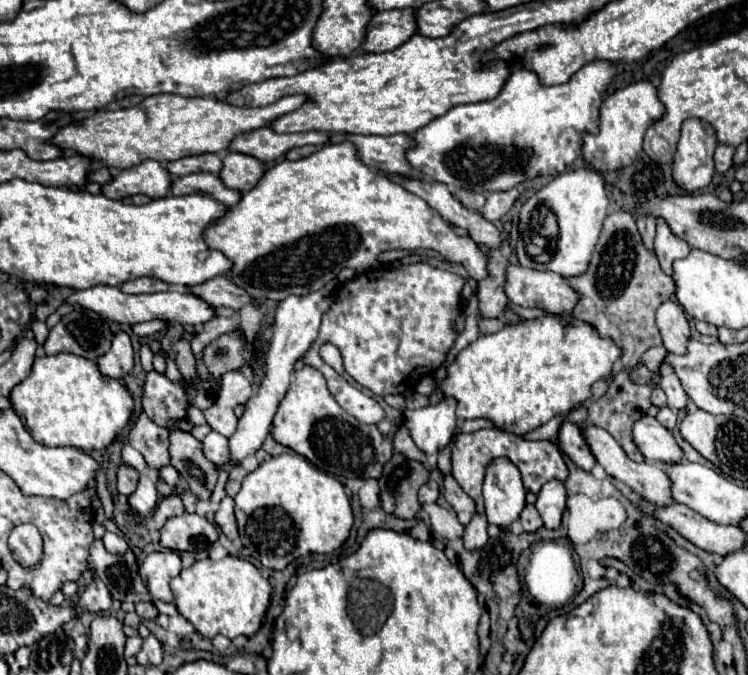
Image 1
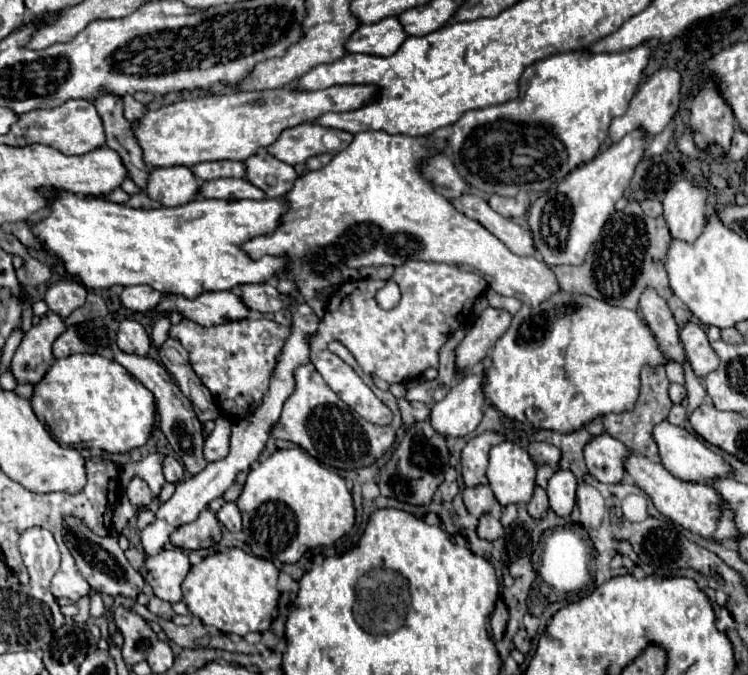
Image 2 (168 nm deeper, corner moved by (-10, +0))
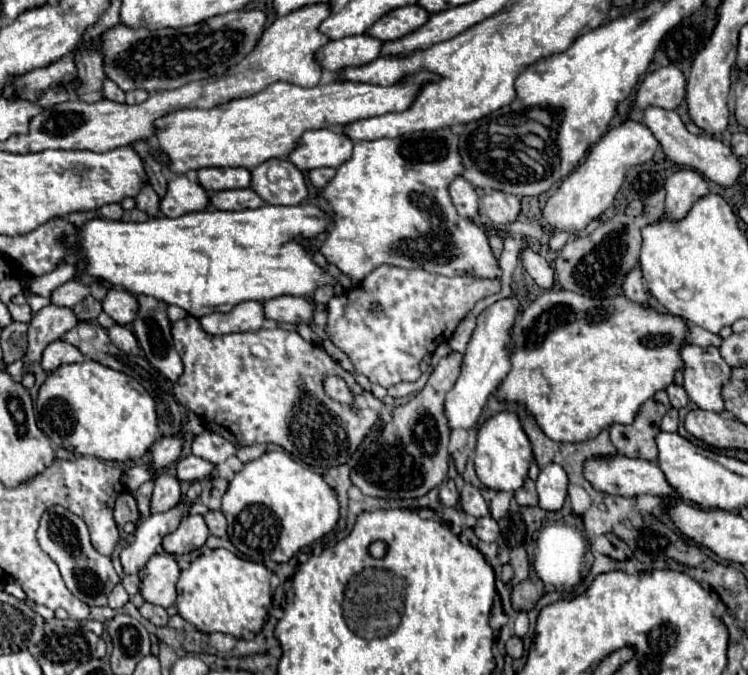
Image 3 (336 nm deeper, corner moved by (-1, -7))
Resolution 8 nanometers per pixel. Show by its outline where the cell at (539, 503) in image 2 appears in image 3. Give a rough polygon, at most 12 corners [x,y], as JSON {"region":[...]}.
{"region":[[526,477],[524,485],[514,493],[516,501],[526,507],[538,503],[534,481]]}

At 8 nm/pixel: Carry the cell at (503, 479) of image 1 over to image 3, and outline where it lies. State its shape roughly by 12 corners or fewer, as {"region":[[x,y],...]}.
{"region":[[514,411],[478,427],[474,465],[486,487],[520,489],[532,461]]}

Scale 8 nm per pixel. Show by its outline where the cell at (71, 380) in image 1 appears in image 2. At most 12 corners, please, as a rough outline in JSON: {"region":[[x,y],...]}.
{"region":[[99,354],[55,360],[31,406],[59,444],[143,446],[153,394]]}

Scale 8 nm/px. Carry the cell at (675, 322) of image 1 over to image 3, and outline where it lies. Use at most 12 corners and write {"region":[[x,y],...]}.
{"region":[[718,347],[682,349],[684,389],[700,409],[724,413],[730,367]]}

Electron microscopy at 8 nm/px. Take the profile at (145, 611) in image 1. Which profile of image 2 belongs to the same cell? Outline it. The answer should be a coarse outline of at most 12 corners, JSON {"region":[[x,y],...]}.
{"region":[[157,596],[149,600],[147,608],[155,616],[171,620],[175,616],[171,604]]}

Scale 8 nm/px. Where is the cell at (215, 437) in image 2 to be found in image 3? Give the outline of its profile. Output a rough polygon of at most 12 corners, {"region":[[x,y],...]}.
{"region":[[188,455],[178,461],[180,481],[210,477],[212,463]]}

